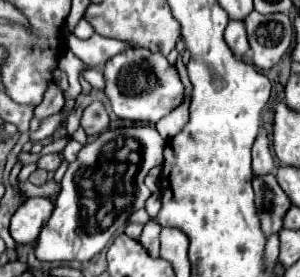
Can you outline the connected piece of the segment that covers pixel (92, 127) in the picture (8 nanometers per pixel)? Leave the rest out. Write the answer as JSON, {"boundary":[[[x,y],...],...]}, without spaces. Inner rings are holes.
{"boundary":[[[94,100],[90,106],[84,108],[80,126],[84,128],[84,132],[88,136],[102,134],[104,130],[108,130],[108,124],[110,124],[110,118],[108,118],[108,112],[100,100]]]}

